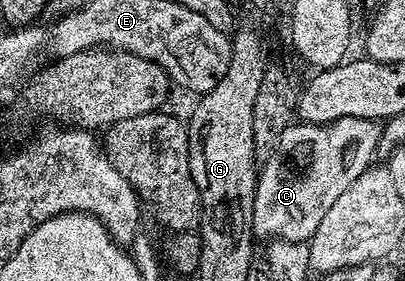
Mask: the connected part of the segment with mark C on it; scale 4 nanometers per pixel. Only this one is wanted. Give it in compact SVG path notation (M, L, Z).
M340 118L327 124L289 124L280 134L280 142L273 152L265 157L258 174L258 184L254 187L254 209L252 210L252 226L254 235L259 241L276 240L309 241L316 234L316 226L328 214L332 202L360 178L367 168L375 163L374 155L379 155L378 143L382 137L383 125L368 118Z

